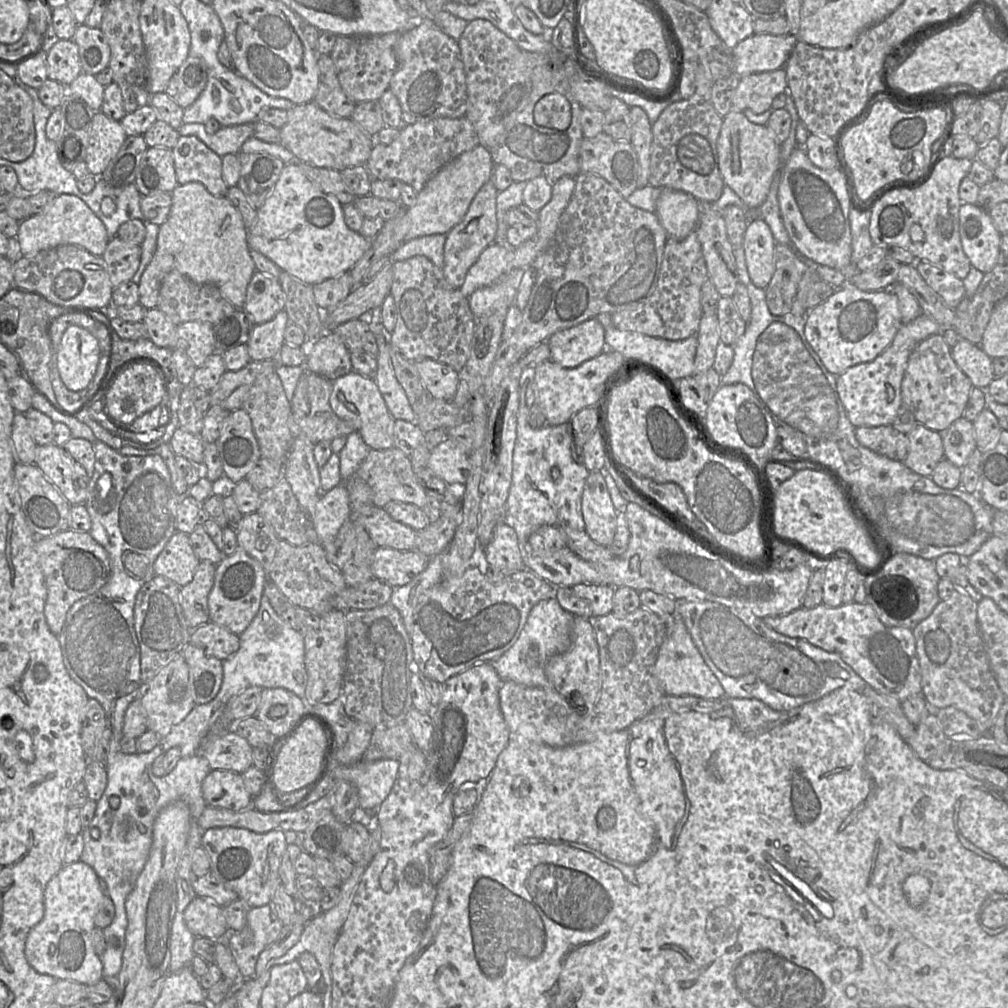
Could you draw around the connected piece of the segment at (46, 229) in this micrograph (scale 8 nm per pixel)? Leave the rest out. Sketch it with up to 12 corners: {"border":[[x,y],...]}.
{"border":[[55,195],[22,220],[23,257],[62,245],[102,256],[103,222],[83,200]]}

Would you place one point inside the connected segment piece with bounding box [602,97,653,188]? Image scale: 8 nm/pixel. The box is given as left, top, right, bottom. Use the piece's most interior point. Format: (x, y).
(629, 124)

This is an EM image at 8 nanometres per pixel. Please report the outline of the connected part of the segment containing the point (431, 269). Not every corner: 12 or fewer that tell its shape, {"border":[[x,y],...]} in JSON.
{"border":[[425,256],[393,264],[390,342],[457,372],[476,319]]}

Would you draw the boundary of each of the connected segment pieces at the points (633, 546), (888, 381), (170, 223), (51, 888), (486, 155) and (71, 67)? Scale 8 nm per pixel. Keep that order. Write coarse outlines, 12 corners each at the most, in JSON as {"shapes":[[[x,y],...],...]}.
{"shapes":[[[628,503],[627,550],[524,567],[554,586],[651,590],[759,618],[802,608],[813,571],[752,573]],[[921,313],[874,360],[836,378],[854,427],[892,424],[919,342],[944,330]],[[198,182],[171,192],[138,282],[154,309],[177,270],[237,309],[256,272],[248,230]],[[63,865],[29,931],[38,973],[103,979],[91,932],[105,892],[95,870]],[[481,144],[444,165],[406,209],[405,242],[447,234],[494,165]],[[77,44],[46,52],[48,79],[69,85],[83,70]]]}

